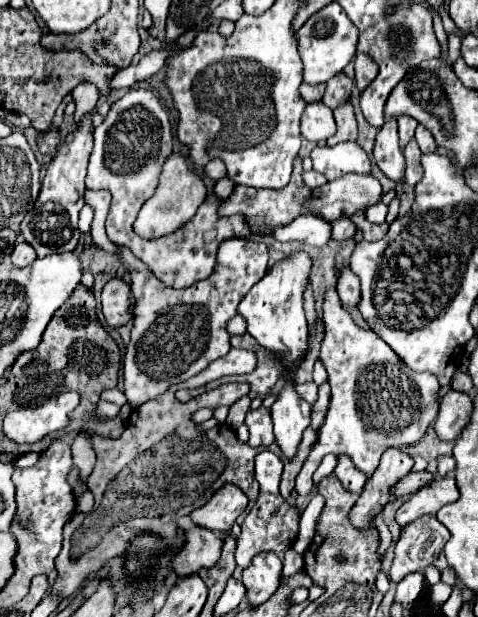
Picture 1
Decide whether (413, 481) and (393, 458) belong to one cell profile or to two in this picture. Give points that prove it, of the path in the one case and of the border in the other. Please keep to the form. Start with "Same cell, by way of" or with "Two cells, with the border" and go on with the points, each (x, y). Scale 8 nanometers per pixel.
Two cells, with the border (391, 500), (390, 493), (392, 487), (403, 476), (406, 476), (409, 472), (412, 472)

